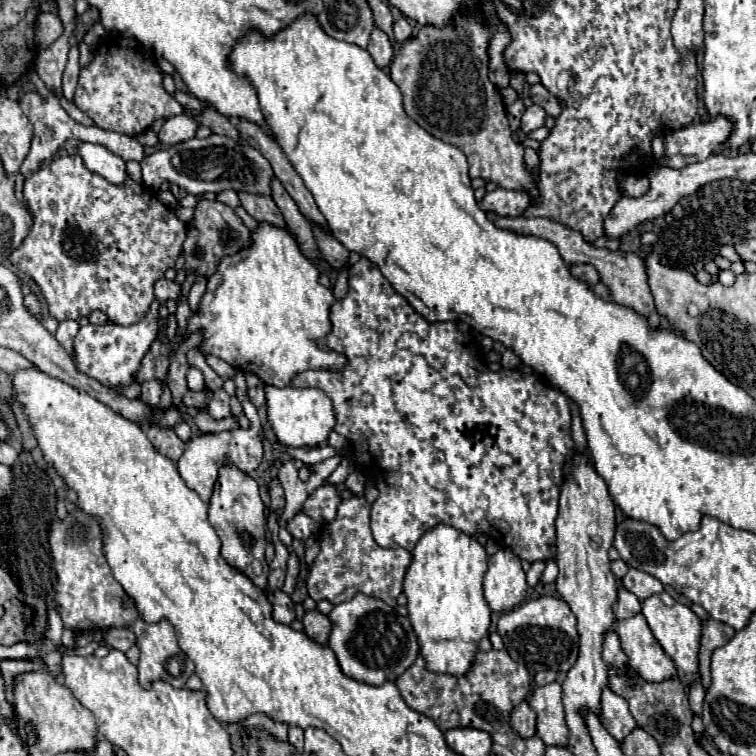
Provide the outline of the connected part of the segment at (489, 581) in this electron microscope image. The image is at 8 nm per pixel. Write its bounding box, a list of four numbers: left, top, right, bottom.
[484,549,528,613]

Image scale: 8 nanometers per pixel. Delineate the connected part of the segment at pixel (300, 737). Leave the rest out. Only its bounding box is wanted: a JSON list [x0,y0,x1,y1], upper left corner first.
[288,727,304,751]

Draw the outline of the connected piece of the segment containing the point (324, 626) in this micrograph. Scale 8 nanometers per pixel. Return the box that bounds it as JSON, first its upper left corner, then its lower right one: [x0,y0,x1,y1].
[302,609,330,645]

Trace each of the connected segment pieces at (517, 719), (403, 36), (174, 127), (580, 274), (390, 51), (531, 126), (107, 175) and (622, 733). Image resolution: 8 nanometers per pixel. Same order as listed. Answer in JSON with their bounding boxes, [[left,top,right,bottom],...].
[[510,701,536,739],[394,17,412,43],[158,113,198,145],[570,265,600,287],[368,27,394,67],[520,105,546,133],[80,143,128,187],[600,687,636,741]]

